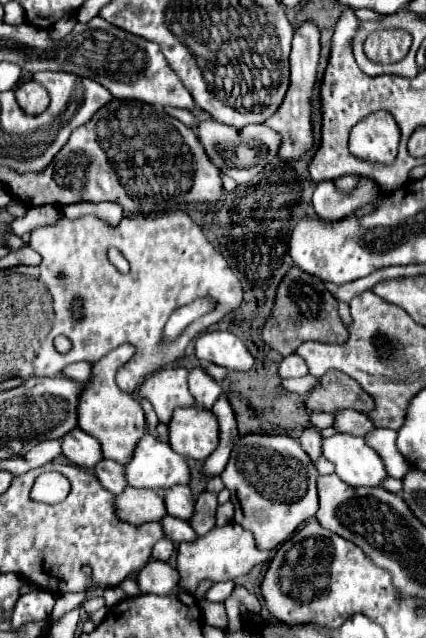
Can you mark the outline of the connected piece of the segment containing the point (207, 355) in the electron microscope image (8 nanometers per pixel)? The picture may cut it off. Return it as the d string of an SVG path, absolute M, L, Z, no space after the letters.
M205 332L195 342L195 356L203 362L213 362L227 370L249 370L253 356L245 344L231 332Z

